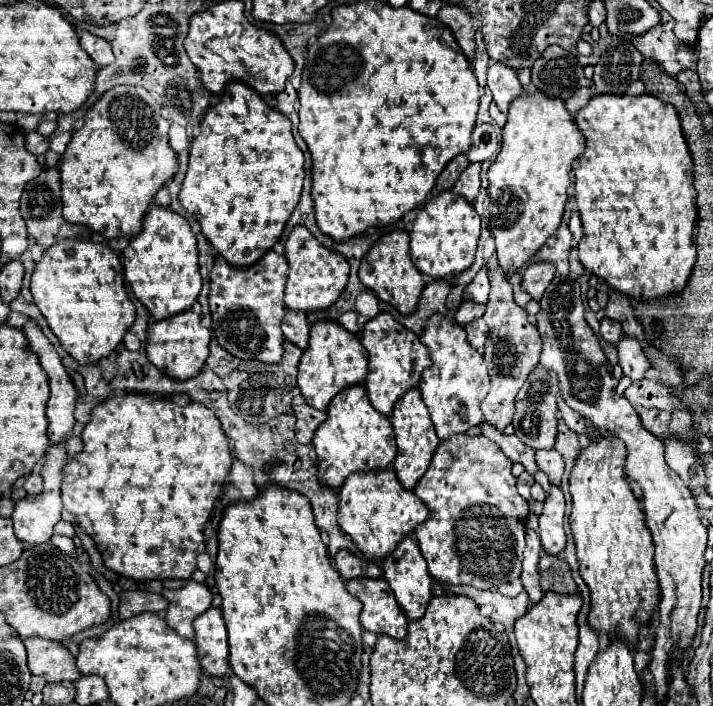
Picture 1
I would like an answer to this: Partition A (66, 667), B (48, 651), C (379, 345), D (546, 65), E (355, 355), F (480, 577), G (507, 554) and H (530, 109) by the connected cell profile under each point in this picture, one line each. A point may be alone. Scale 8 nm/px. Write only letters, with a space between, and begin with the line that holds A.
A B
C
D
E
F G
H

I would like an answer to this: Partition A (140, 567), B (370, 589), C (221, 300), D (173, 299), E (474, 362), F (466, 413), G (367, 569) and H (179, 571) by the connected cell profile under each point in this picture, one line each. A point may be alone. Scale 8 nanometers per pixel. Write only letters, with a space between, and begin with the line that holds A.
A H
B
C
D
E F
G

